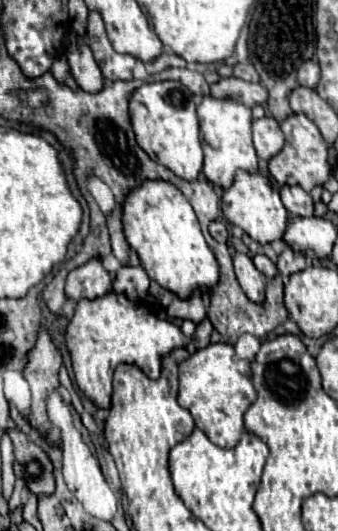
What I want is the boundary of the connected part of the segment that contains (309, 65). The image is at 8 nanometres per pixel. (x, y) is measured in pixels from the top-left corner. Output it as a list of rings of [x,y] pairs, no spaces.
[[[304,61],[302,67],[298,69],[298,83],[302,87],[310,87],[314,89],[318,85],[318,79],[320,79],[320,67],[316,61]]]

